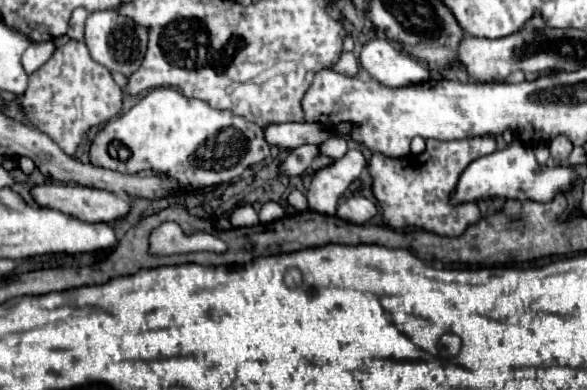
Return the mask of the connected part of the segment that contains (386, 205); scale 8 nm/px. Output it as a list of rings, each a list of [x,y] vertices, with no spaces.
[[[474,136],[454,142],[426,140],[426,150],[418,156],[408,154],[402,158],[388,158],[380,152],[372,152],[368,172],[372,176],[372,192],[382,208],[384,224],[390,228],[402,228],[402,224],[408,224],[438,236],[460,236],[468,224],[480,220],[480,210],[476,202],[452,204],[450,198],[466,166],[494,150],[494,136]]]

